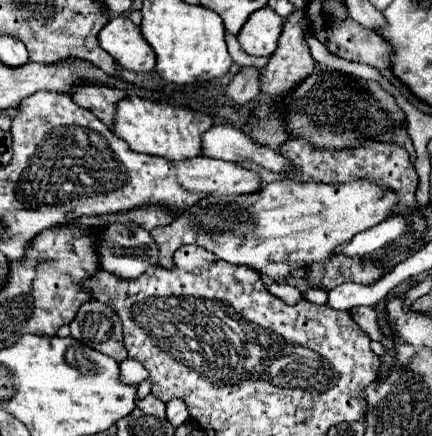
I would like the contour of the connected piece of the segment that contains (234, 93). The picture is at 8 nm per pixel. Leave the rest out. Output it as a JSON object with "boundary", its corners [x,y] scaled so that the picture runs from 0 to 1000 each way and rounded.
{"boundary":[[[565,154],[542,181],[519,200],[519,222],[546,241],[569,241],[597,222],[602,163],[588,154]]]}

